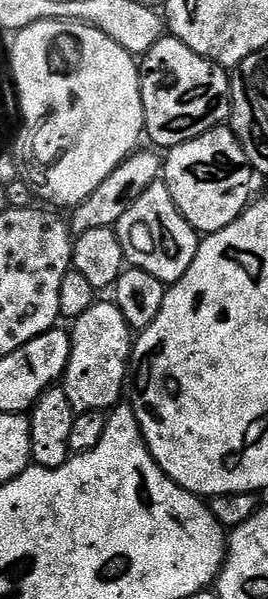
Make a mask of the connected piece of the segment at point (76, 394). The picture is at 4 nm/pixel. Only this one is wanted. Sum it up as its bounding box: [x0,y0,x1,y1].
[61,300,133,412]

